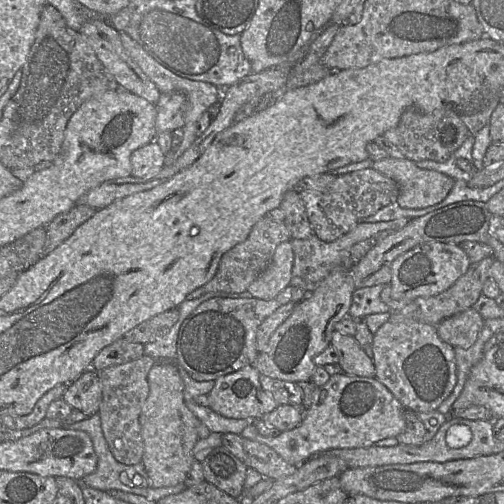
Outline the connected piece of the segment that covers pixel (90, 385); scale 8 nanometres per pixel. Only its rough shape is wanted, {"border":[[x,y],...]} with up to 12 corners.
{"border":[[86,370],[61,398],[87,416],[99,413],[98,372]]}

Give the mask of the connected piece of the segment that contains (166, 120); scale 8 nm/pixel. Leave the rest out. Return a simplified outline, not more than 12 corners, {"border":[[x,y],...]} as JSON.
{"border":[[161,93],[156,104],[157,134],[185,124],[187,99]]}

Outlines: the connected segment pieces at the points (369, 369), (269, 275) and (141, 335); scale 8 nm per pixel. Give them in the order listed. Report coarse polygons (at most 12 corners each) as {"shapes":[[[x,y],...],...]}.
{"shapes":[[[333,331],[330,345],[347,375],[373,378],[375,366],[353,336]],[[280,243],[268,268],[248,287],[273,300],[290,285],[294,252]],[[178,308],[132,328],[122,338],[134,343],[162,339],[176,323]]]}

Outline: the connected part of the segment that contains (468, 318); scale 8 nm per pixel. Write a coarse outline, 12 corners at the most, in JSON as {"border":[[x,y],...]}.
{"border":[[471,307],[441,321],[449,345],[468,349],[484,318]]}

